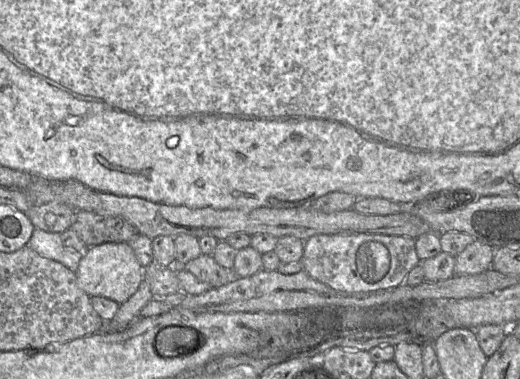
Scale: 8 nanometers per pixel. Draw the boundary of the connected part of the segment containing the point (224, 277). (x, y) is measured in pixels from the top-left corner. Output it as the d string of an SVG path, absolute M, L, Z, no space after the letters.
M201 254L195 259L190 260L184 267L178 268L185 268L187 271L196 276L199 280L209 284L211 287L214 288L218 288L225 284L228 284L236 278L241 278L235 275L233 269L227 269L221 266L219 263L217 263L212 255Z

